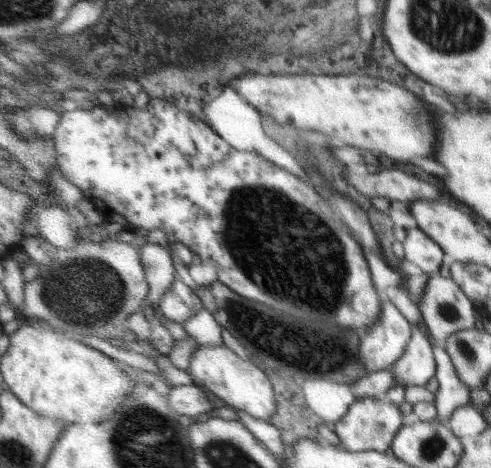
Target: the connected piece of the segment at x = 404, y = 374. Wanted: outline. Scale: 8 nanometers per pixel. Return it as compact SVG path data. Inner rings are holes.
M422 323L411 325L410 328L411 336L406 350L392 364L391 370L399 386L425 387L428 380L436 375L433 344Z

